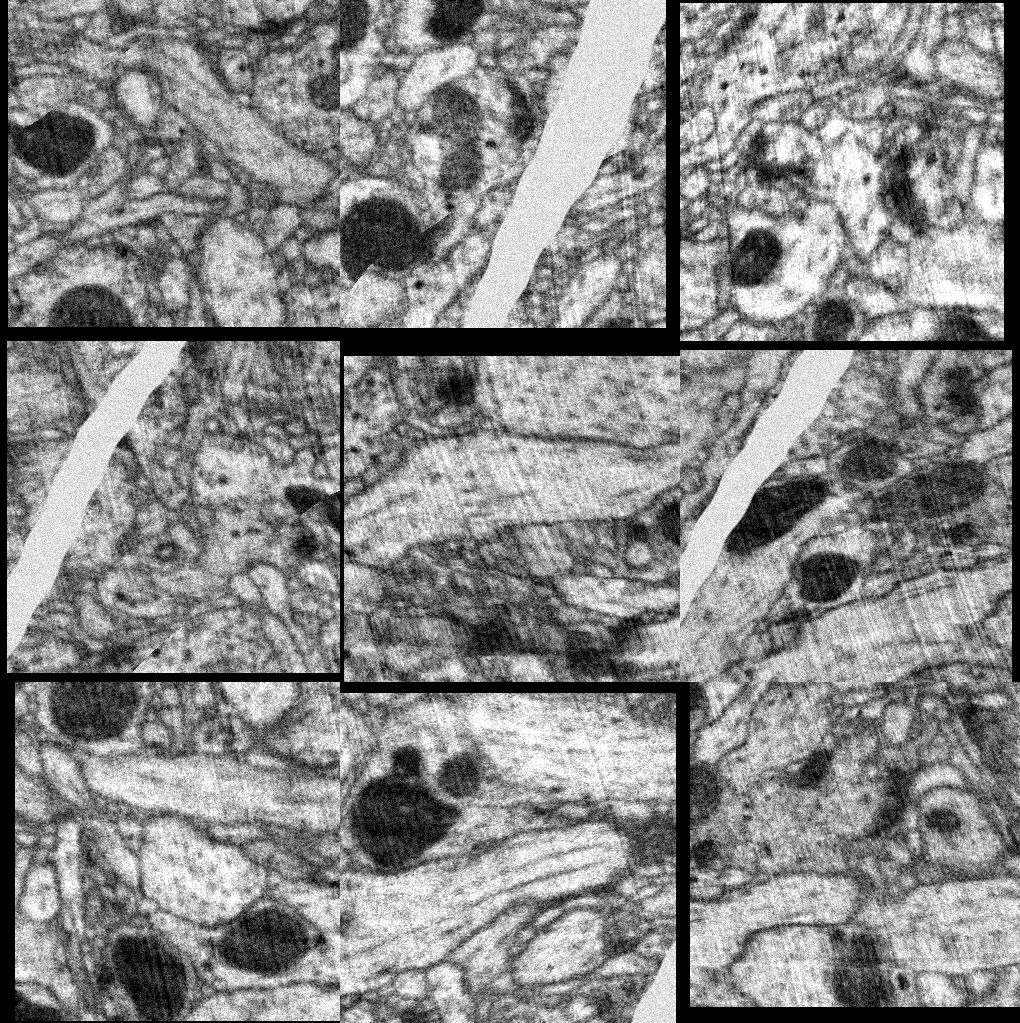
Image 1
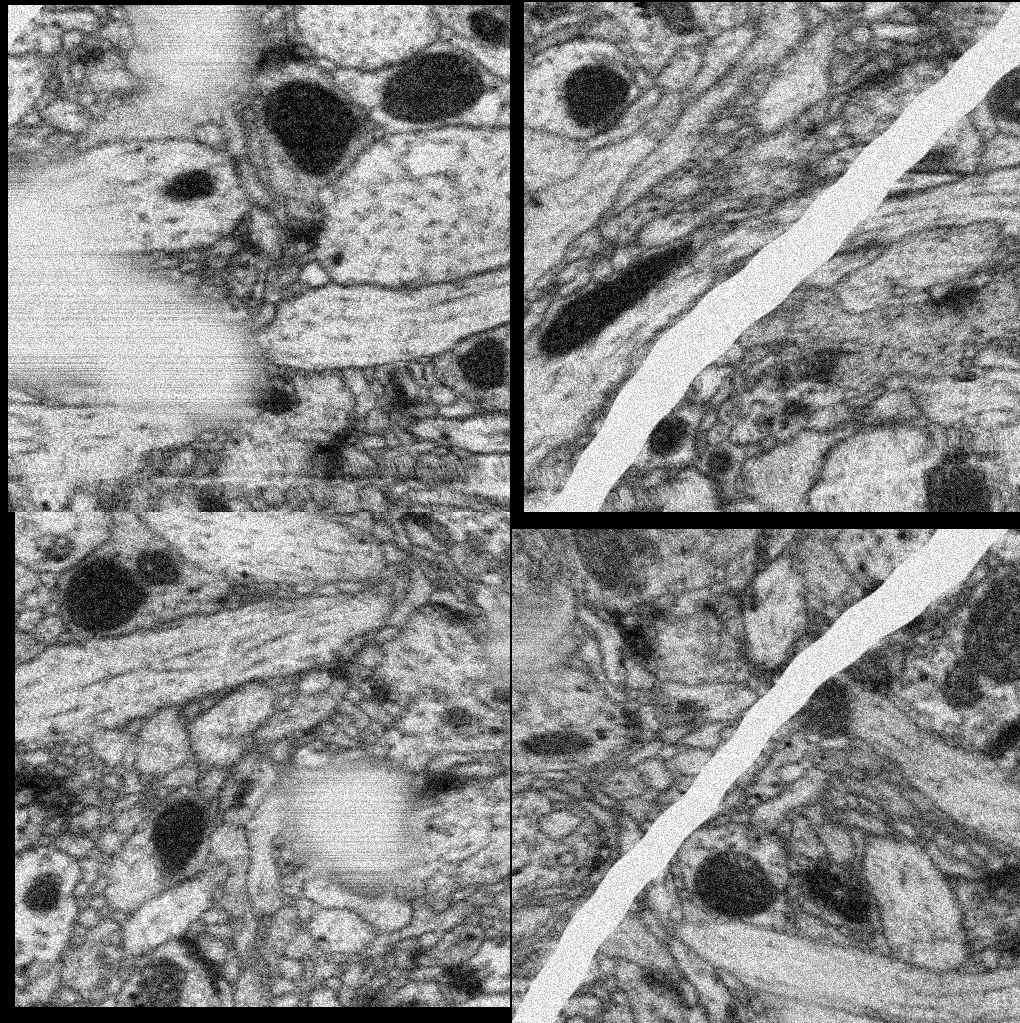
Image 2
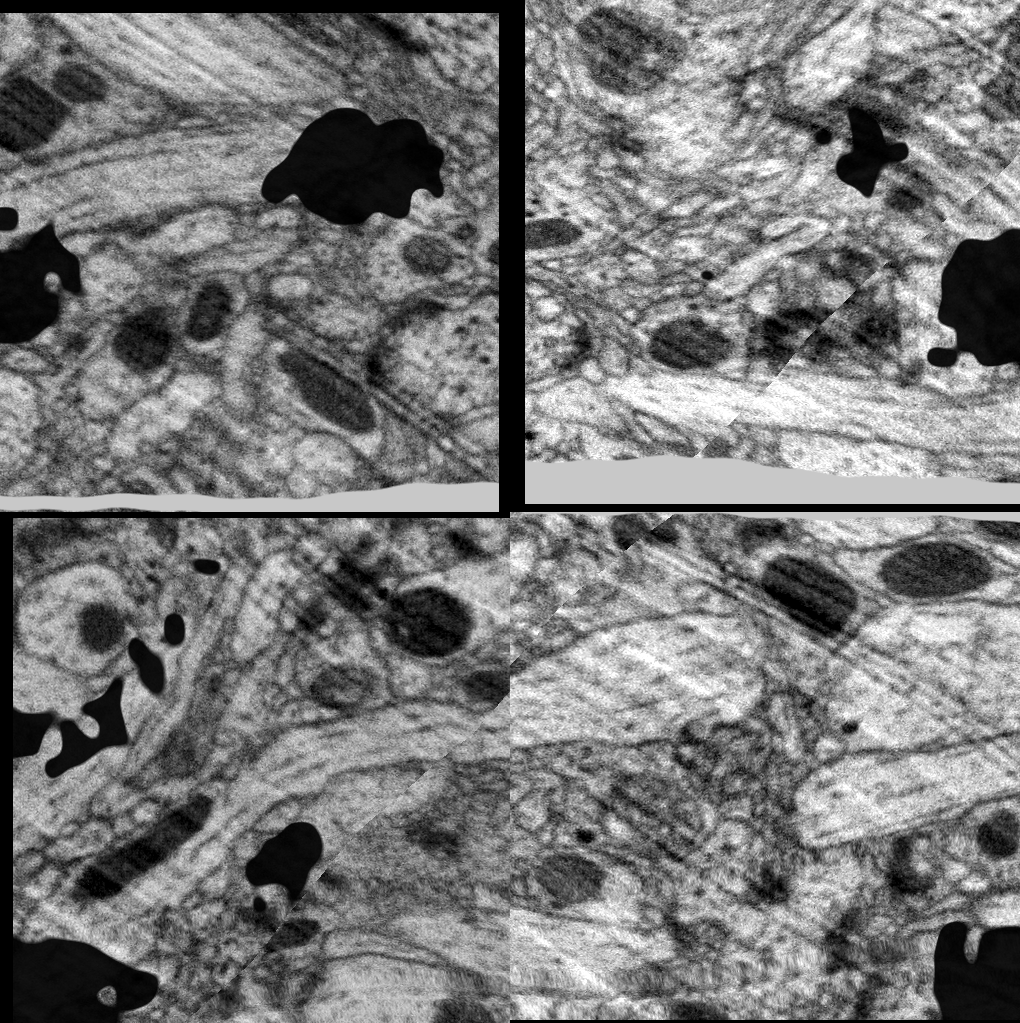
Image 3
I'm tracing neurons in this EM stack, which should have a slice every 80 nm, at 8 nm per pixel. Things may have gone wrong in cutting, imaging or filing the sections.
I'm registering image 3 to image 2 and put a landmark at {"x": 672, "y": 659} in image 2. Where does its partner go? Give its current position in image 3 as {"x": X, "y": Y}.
{"x": 671, "y": 145}

